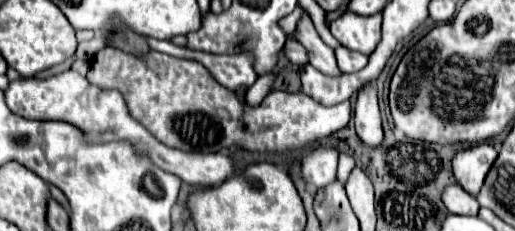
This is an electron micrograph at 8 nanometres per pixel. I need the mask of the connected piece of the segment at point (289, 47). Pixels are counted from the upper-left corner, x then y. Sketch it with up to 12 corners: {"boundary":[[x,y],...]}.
{"boundary":[[287,38],[284,54],[292,64],[308,64],[300,42]]}

